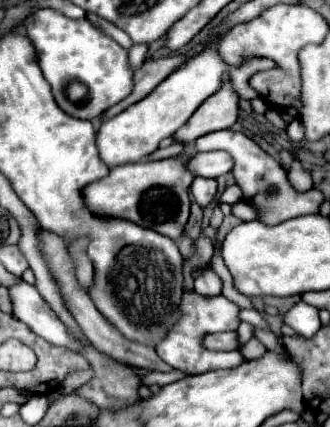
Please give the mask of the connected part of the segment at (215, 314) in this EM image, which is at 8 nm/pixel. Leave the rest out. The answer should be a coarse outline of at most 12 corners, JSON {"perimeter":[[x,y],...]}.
{"perimeter":[[186,291],[182,321],[158,357],[186,375],[244,363],[210,353],[206,333],[238,329],[240,307],[224,295]]}

